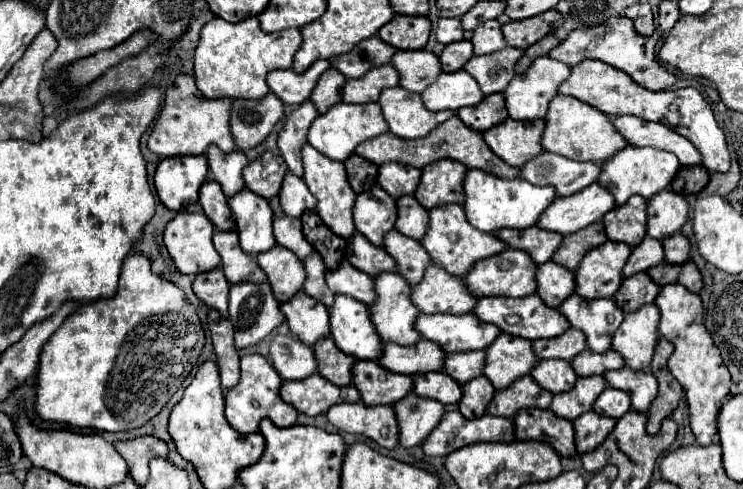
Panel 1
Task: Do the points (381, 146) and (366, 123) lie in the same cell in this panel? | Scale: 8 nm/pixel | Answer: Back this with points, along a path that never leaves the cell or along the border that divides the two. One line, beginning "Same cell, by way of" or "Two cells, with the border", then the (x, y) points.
Two cells, with the border (355, 154), (356, 147), (360, 143), (375, 139), (389, 132)

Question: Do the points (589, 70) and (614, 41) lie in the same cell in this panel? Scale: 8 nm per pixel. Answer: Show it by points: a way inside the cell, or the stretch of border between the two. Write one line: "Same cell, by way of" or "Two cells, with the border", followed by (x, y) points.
Two cells, with the border (571, 68), (583, 63), (586, 59), (603, 61), (627, 73), (640, 87), (644, 87), (648, 91), (668, 90)

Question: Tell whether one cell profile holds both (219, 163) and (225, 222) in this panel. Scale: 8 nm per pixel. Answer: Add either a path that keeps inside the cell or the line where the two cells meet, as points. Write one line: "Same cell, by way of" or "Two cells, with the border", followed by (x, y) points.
Two cells, with the border (208, 179), (217, 181), (220, 184), (220, 187), (222, 188), (224, 195), (228, 198)

